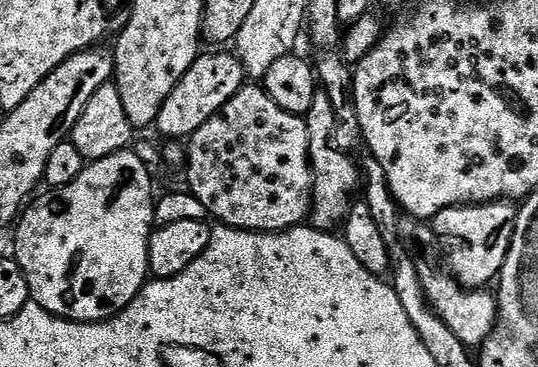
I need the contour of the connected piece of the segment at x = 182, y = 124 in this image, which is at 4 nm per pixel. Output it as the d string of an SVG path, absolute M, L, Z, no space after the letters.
M214 49L211 55L199 54L198 60L190 66L188 73L180 77L176 89L172 89L168 101L164 101L158 114L156 131L167 135L165 137L167 140L178 141L181 140L181 135L183 137L195 135L200 125L204 125L204 121L212 118L247 82L244 64L238 59L237 54L230 52L229 55L226 51L229 50Z

